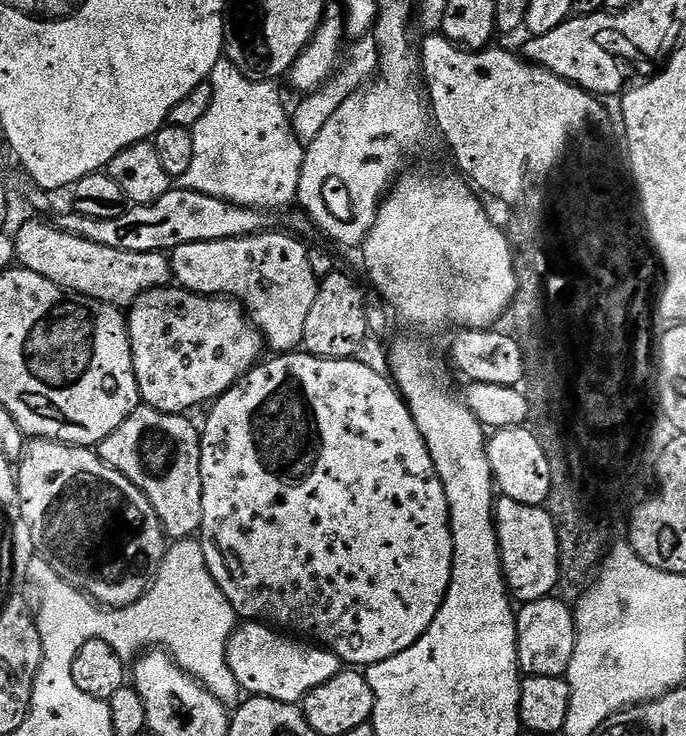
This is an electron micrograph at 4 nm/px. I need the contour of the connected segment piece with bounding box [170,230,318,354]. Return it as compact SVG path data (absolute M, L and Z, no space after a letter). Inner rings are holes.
M269 230L260 233L259 236L243 236L237 240L219 240L218 242L194 242L186 246L178 246L173 248L170 253L170 263L172 265L172 280L179 287L186 289L188 292L196 292L200 296L222 296L231 298L244 306L245 312L250 314L250 319L259 335L262 337L263 343L268 344L276 354L287 354L295 352L304 343L304 335L306 334L306 318L310 314L310 309L314 307L314 298L318 287L318 278L314 274L314 270L310 270L310 258L308 257L309 245L303 239L297 238L283 230Z

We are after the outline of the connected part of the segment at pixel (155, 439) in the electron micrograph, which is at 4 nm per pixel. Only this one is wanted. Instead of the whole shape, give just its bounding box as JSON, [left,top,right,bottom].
[98,406,202,541]

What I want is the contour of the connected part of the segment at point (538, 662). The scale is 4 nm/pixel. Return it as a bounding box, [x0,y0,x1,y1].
[516,595,576,678]

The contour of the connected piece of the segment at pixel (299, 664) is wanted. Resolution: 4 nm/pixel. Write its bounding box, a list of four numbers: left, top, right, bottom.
[224,622,342,705]

